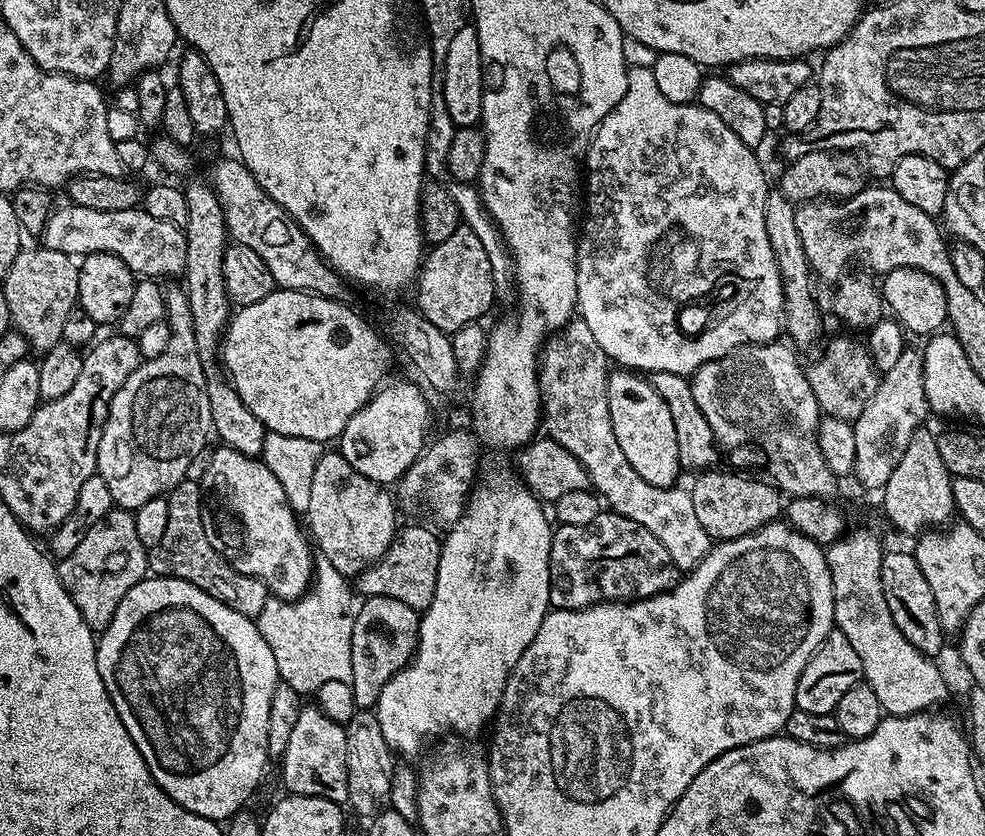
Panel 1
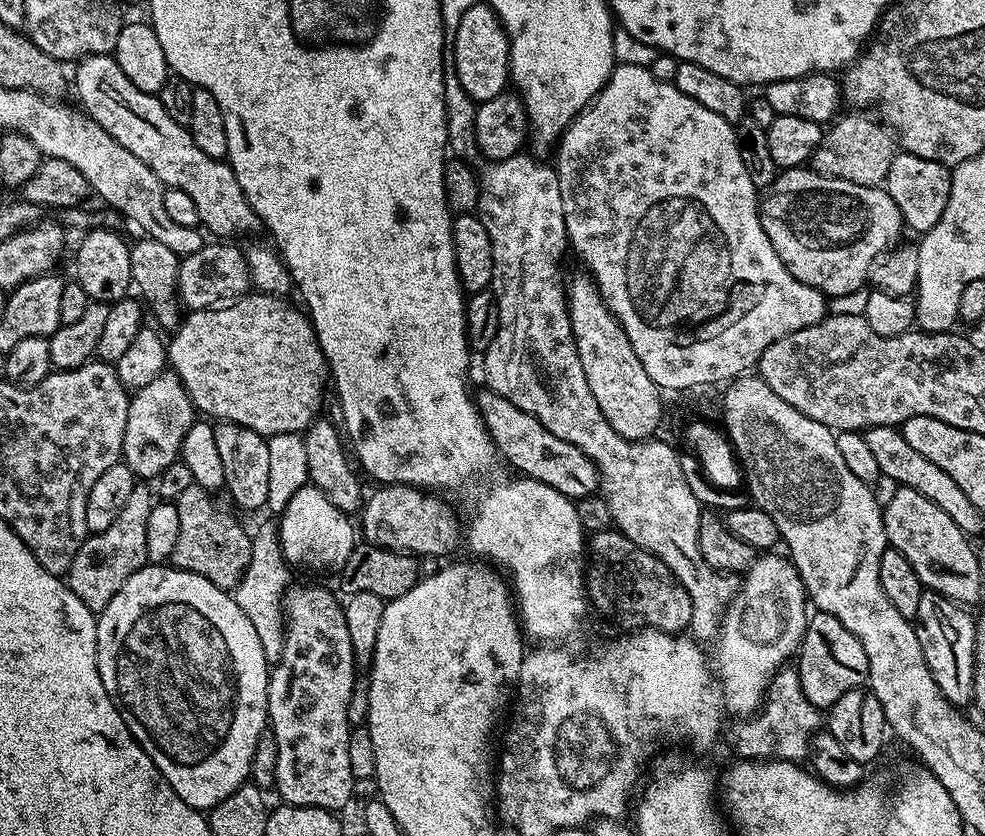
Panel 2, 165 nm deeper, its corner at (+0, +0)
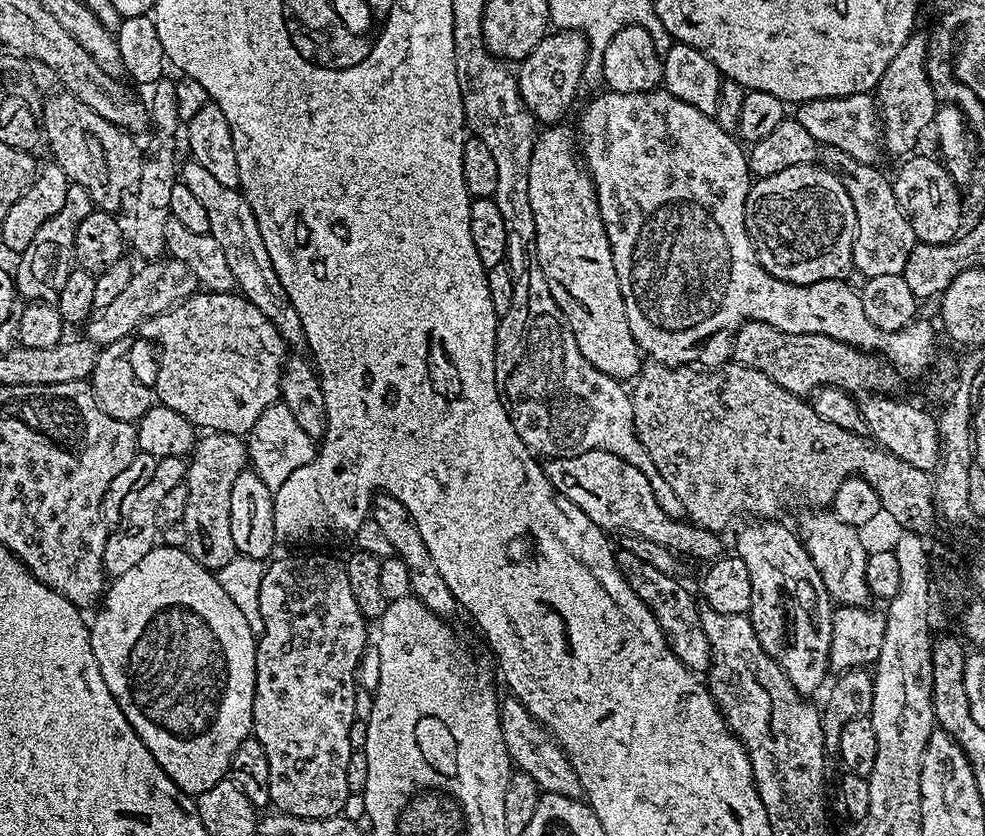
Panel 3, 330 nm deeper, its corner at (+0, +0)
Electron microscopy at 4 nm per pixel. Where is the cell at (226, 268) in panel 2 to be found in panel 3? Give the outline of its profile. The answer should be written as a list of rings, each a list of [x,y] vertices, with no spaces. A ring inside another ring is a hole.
[[[161,258],[141,263],[133,271],[130,282],[120,291],[118,298],[114,298],[110,306],[92,313],[92,318],[86,325],[87,339],[101,346],[129,339],[133,335],[131,332],[135,333],[144,321],[163,312],[169,312],[172,308],[177,308],[184,300],[195,296],[200,287],[200,280],[183,262]]]

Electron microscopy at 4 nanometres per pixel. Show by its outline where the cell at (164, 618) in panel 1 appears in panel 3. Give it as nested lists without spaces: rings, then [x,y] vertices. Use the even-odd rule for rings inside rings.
[[[157,546],[142,558],[142,562],[137,562],[135,566],[126,574],[115,577],[107,585],[99,605],[100,613],[96,616],[96,621],[91,621],[90,635],[92,638],[92,649],[94,658],[98,658],[98,670],[102,670],[102,678],[106,678],[106,686],[110,686],[110,694],[118,702],[122,714],[134,726],[134,730],[142,738],[142,742],[154,754],[154,758],[166,770],[166,774],[173,782],[195,798],[200,793],[210,790],[219,780],[225,779],[229,775],[228,767],[234,758],[234,750],[242,746],[244,740],[249,739],[252,730],[252,711],[254,710],[254,694],[256,693],[256,642],[258,637],[250,630],[242,610],[234,606],[234,602],[218,586],[215,575],[209,572],[184,548],[169,548],[167,546]]]

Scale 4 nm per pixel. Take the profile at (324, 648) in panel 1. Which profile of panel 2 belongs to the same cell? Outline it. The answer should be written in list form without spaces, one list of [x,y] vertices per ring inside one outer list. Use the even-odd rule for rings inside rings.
[[[275,520],[264,521],[252,534],[250,562],[246,566],[246,570],[242,574],[242,578],[238,582],[238,586],[234,589],[234,595],[238,606],[242,610],[242,614],[246,614],[246,618],[250,618],[254,631],[258,633],[258,642],[262,642],[262,650],[266,654],[266,658],[270,662],[279,660],[282,654],[282,646],[284,645],[284,593],[290,587],[288,581],[288,571],[290,565],[285,560],[280,546],[279,523]]]

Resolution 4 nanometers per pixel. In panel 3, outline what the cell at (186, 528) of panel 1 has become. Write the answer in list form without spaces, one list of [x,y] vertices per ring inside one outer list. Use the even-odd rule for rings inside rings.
[[[229,432],[201,435],[190,453],[186,477],[189,494],[182,521],[186,530],[184,548],[194,558],[194,562],[213,574],[226,566],[230,558],[238,555],[234,537],[230,534],[230,490],[234,490],[234,478],[238,478],[238,474],[242,474],[249,464],[247,443]]]

